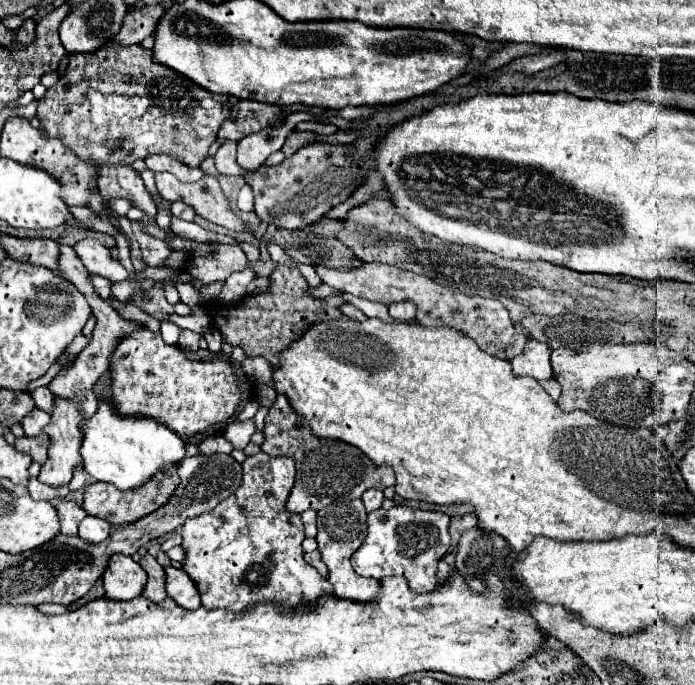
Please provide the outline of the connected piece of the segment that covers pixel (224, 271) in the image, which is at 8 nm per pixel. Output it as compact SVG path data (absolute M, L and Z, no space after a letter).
M218 245L212 257L194 257L194 265L186 271L198 279L196 289L200 289L200 285L226 281L234 271L242 271L246 267L248 257L238 245Z

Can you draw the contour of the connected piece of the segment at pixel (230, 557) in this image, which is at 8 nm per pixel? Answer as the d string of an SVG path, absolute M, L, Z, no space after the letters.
M258 453L254 457L248 457L244 463L244 479L238 491L224 499L220 505L214 507L210 513L202 513L198 517L186 519L182 527L182 549L184 549L184 561L182 569L192 581L196 583L196 589L200 593L202 605L206 609L228 609L234 613L240 613L244 607L260 601L270 601L276 605L282 605L280 609L290 613L290 609L296 609L300 605L310 605L310 601L316 601L322 593L330 593L332 585L320 577L314 567L306 565L302 541L304 541L304 525L300 521L300 515L286 511L286 499L290 495L290 489L294 485L294 459L282 455L282 457L270 457L266 453Z

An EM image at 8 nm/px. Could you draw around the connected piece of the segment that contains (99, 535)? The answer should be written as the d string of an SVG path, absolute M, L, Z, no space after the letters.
M86 515L84 521L80 523L80 533L78 533L78 537L82 537L82 539L88 541L88 543L100 543L100 541L104 541L108 535L110 535L110 523L108 523L108 521L102 521L102 519L98 519L98 517Z

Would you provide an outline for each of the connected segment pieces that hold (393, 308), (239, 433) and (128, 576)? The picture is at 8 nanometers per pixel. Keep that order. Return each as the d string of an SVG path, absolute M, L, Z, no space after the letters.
M402 301L402 303L392 303L390 305L390 315L400 321L414 321L416 317L416 305L412 301Z
M232 421L232 423L226 427L224 437L234 445L234 449L244 449L244 447L250 443L250 437L252 437L254 431L256 431L254 421L246 421L246 423Z
M112 555L104 573L106 597L114 601L130 601L142 593L146 585L146 571L126 555Z

